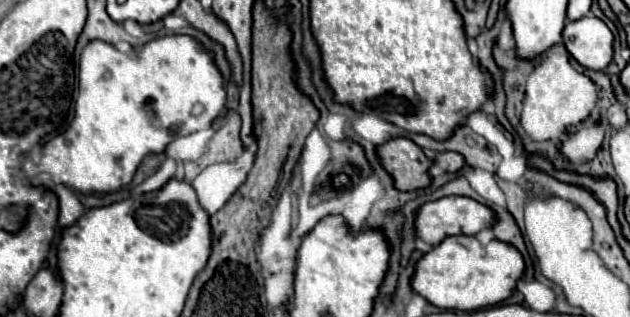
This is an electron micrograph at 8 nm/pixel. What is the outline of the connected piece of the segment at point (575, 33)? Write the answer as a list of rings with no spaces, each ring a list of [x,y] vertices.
[[[596,16],[568,22],[562,38],[568,52],[590,70],[604,70],[612,62],[614,34],[606,22]]]

